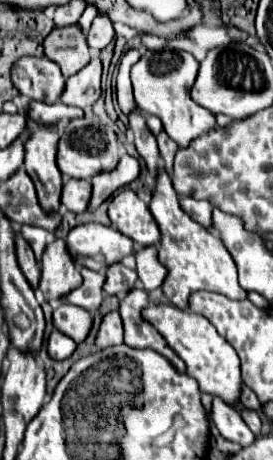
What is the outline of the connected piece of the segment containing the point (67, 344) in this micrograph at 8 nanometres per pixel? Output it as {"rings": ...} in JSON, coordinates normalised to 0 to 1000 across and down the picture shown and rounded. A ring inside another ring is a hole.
{"rings":[[[194,715],[187,720],[187,728],[179,728],[179,741],[172,741],[172,763],[179,763],[179,772],[194,776],[194,780],[245,780],[267,763],[275,763],[275,754],[282,754],[282,746],[260,737],[260,733],[245,733],[245,728],[231,728],[223,720],[209,720],[209,715]]]}

